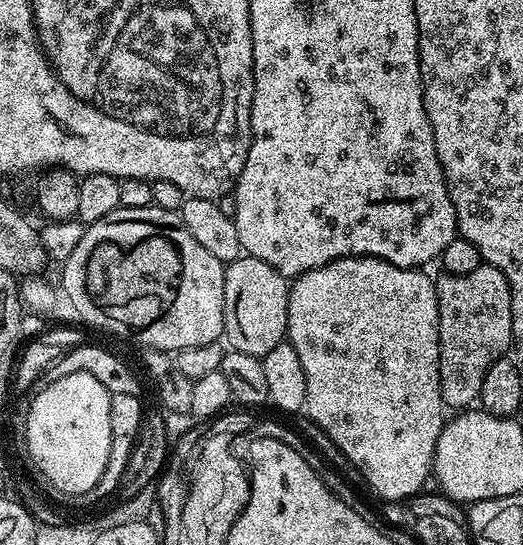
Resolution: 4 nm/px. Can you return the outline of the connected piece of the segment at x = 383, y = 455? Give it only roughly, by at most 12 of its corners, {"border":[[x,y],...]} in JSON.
{"border":[[343,257],[291,282],[307,420],[388,501],[446,424],[436,283]]}

